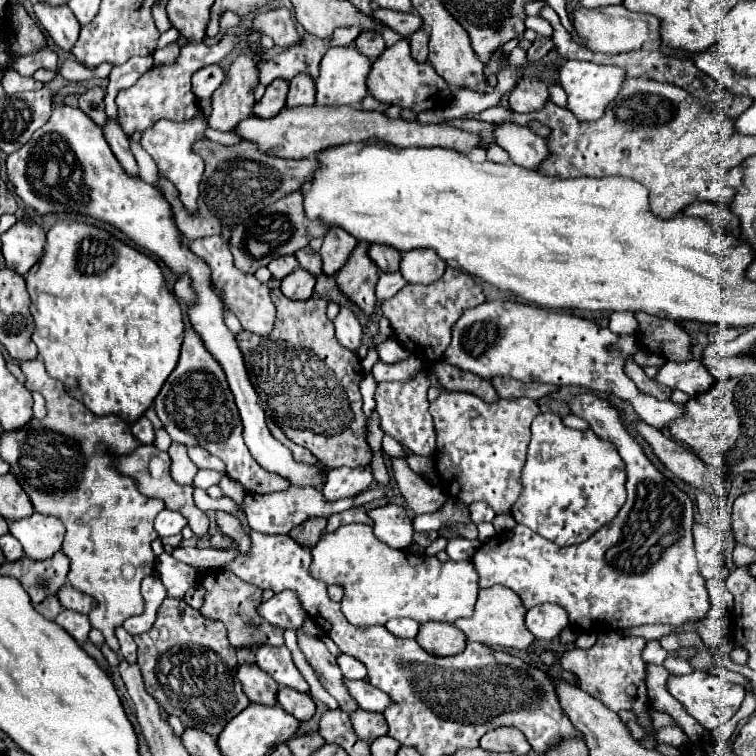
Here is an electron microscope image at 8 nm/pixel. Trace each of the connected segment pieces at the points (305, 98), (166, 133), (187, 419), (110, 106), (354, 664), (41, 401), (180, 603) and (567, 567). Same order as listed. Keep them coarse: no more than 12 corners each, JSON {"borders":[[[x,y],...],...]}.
{"borders":[[[308,75],[290,81],[286,107],[314,105],[316,89]],[[204,111],[162,119],[142,131],[142,147],[172,181],[186,211],[198,211]],[[192,327],[154,399],[172,441],[204,447],[248,493],[288,489],[262,469],[220,363]],[[132,57],[112,69],[104,98],[105,113],[118,121],[120,89],[132,87],[154,65],[152,57]],[[340,655],[338,665],[348,679],[364,679],[366,667],[350,655]],[[38,392],[32,393],[33,416],[46,415],[46,402]],[[166,597],[134,637],[146,691],[218,737],[250,705],[224,623]],[[594,393],[628,499],[564,549],[524,525],[472,557],[480,587],[584,631],[706,617],[692,499]]]}

